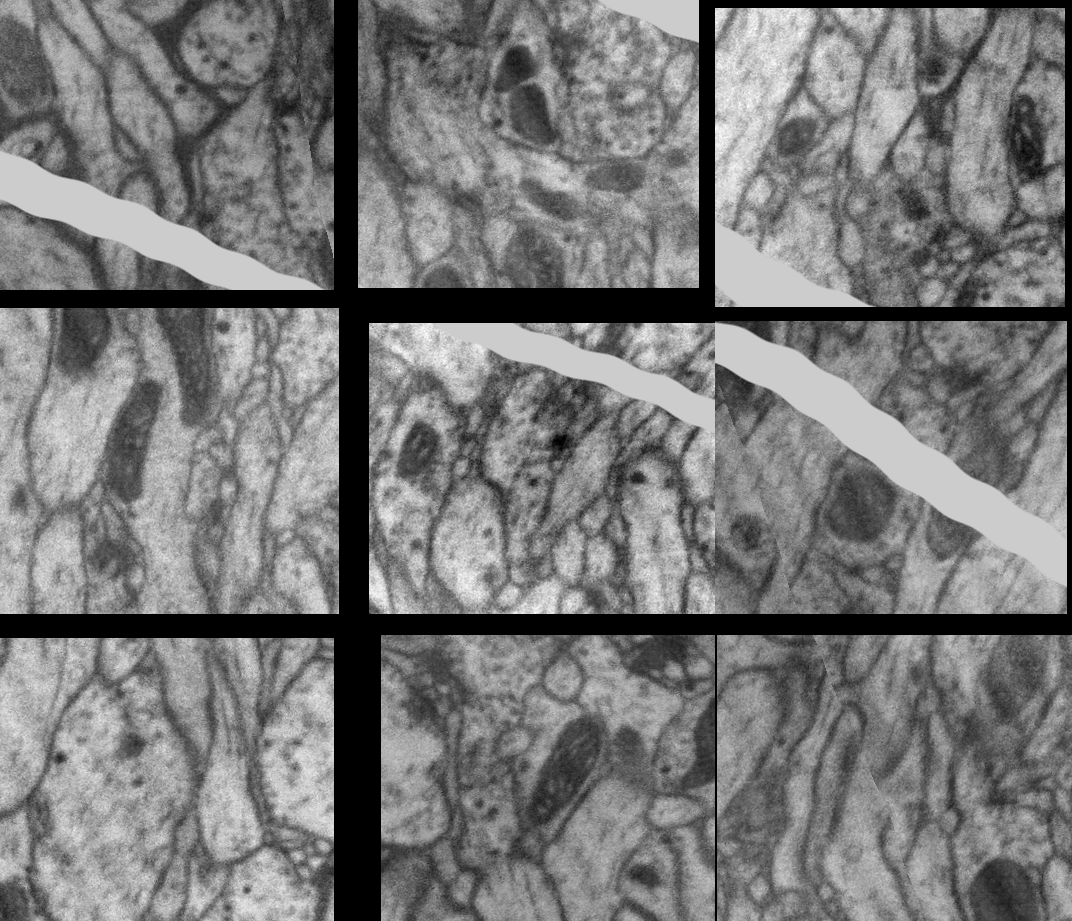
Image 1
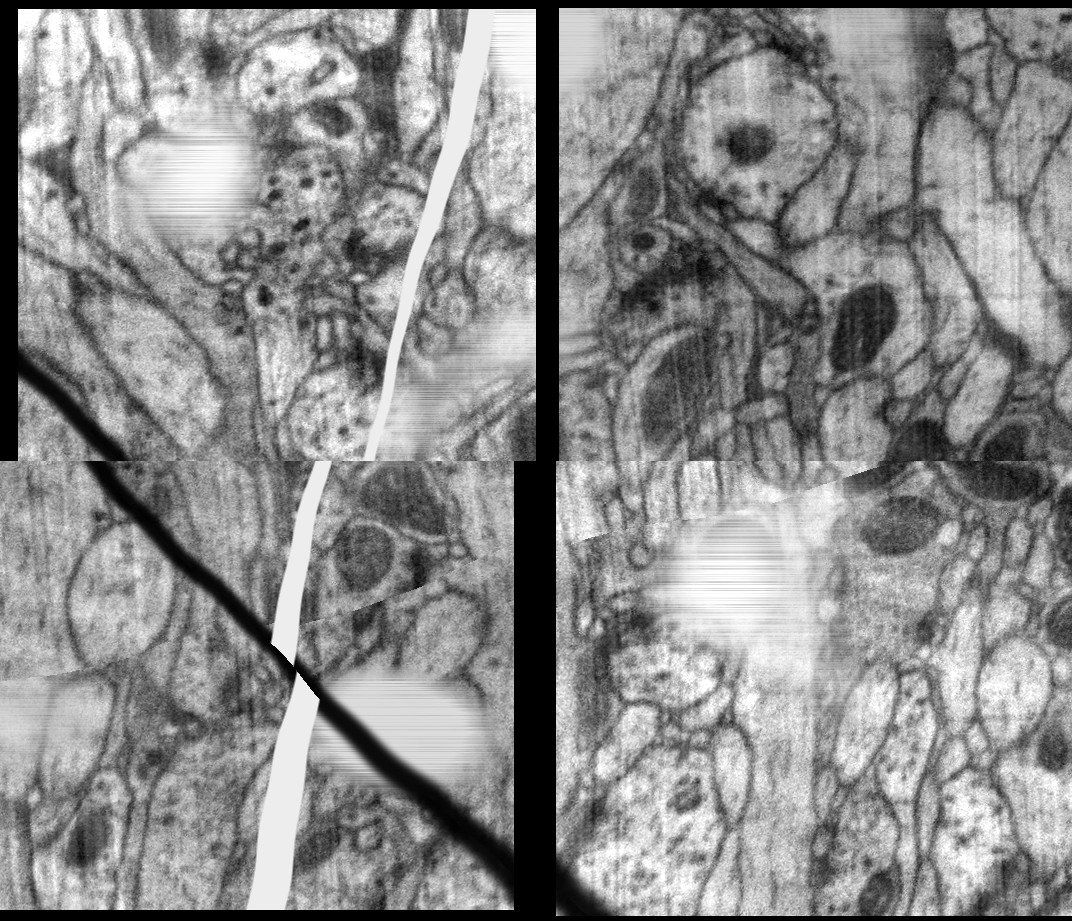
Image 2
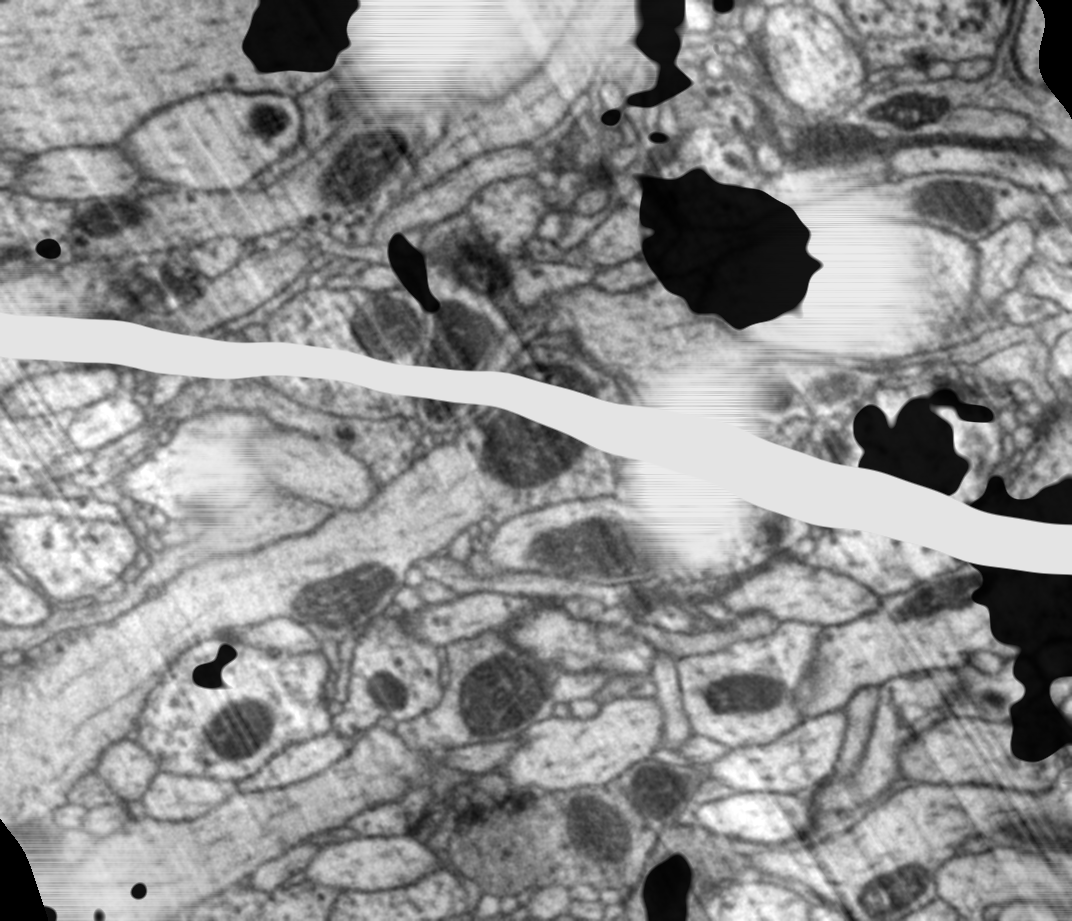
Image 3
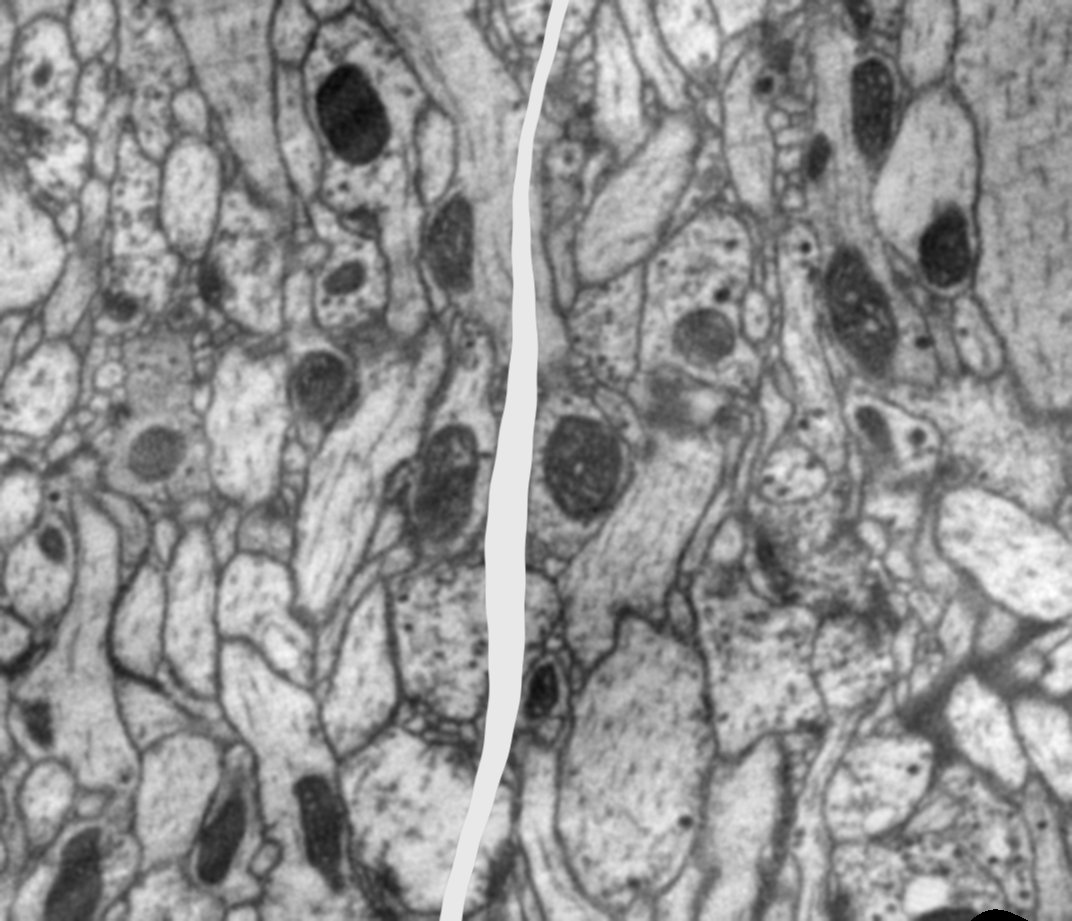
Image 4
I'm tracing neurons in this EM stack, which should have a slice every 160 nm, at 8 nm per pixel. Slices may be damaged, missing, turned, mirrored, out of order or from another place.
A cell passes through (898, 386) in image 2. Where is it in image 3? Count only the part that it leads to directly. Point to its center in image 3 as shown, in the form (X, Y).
(699, 750)

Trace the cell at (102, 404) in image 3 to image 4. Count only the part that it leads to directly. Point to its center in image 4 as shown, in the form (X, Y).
(688, 25)

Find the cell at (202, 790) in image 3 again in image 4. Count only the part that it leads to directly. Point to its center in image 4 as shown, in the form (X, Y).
(292, 29)

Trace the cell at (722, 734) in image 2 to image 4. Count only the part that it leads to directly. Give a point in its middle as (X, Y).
(300, 148)

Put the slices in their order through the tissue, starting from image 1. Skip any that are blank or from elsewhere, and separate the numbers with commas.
1, 4, 3, 2

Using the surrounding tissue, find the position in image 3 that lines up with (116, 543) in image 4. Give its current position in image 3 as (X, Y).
(696, 853)

